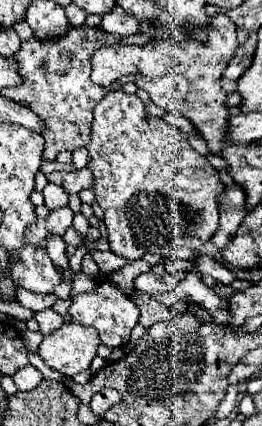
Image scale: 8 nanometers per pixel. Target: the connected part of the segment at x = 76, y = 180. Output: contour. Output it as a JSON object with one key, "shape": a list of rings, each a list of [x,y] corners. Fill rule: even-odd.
{"shape":[[[88,168],[72,170],[72,172],[66,172],[66,170],[52,172],[46,178],[48,178],[48,182],[54,182],[54,184],[62,186],[68,194],[78,194],[80,190],[94,186],[94,178],[92,178],[92,174],[90,174]]]}

